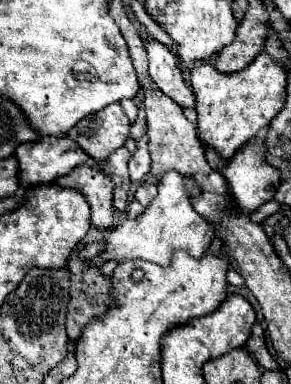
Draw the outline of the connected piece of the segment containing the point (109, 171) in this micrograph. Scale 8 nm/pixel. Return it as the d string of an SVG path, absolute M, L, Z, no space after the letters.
M120 147L108 157L108 161L102 163L102 171L114 183L114 207L118 211L126 209L130 187L132 187L132 181L128 177L128 159L130 159L130 151L126 147Z

